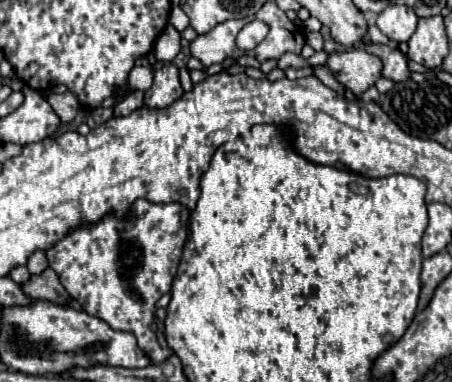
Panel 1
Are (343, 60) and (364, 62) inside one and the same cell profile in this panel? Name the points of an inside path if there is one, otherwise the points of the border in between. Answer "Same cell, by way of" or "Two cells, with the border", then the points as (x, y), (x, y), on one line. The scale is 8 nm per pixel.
Same cell, by way of (354, 65)

